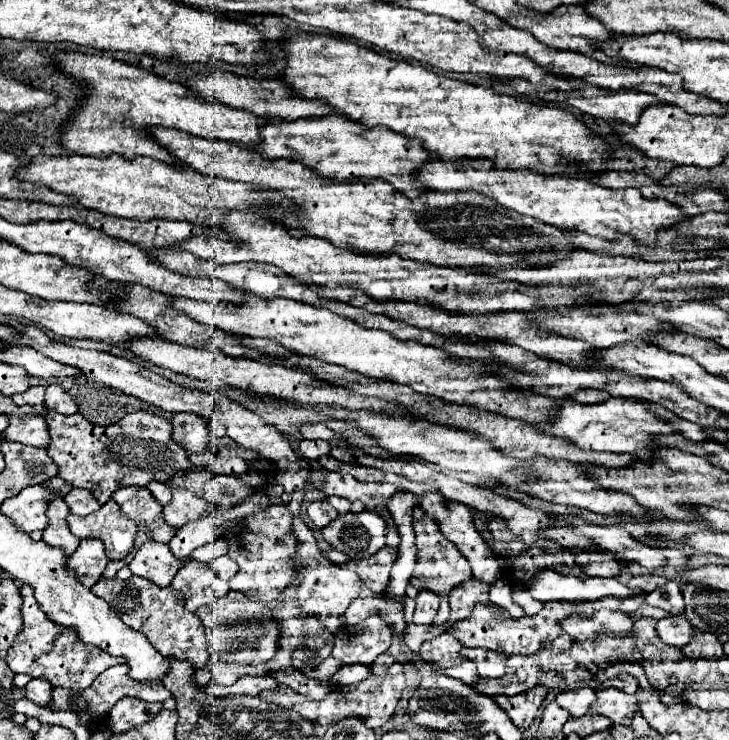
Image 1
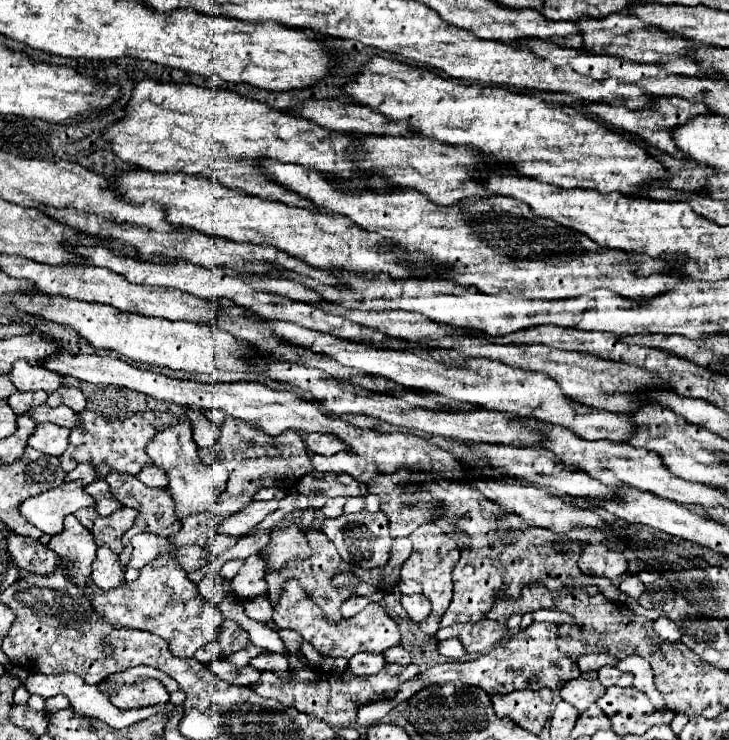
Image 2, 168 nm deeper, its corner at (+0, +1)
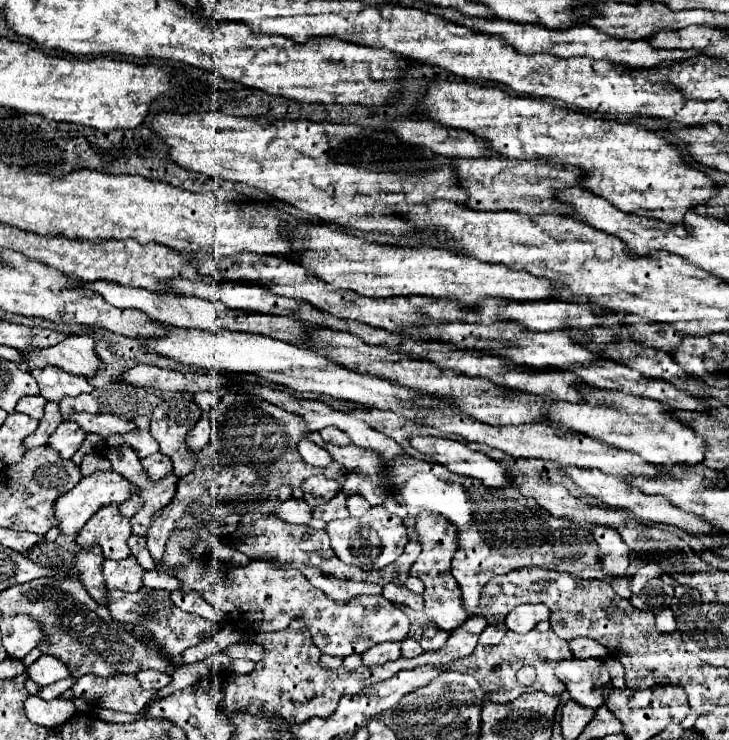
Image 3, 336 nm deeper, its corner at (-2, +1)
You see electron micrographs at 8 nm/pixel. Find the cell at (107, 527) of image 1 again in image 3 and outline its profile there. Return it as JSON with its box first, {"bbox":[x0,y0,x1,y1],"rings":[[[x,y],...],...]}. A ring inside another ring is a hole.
{"bbox":[74,506,130,560],"rings":[[[104,506],[84,524],[74,542],[80,550],[90,550],[94,544],[98,544],[102,546],[106,558],[122,560],[130,556],[126,544],[130,534],[130,520],[120,514],[118,506]]]}

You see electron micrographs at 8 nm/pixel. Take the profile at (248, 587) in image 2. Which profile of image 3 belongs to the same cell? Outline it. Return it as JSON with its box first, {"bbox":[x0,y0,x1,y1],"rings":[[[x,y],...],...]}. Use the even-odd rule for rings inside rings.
{"bbox":[162,530,410,656],"rings":[[[174,530],[164,548],[162,568],[164,568],[164,572],[168,572],[180,580],[182,592],[194,590],[194,592],[202,594],[204,600],[208,604],[212,604],[216,610],[220,610],[220,614],[224,614],[224,618],[230,620],[232,626],[240,632],[250,632],[250,634],[276,632],[276,630],[284,630],[284,626],[288,626],[288,622],[292,622],[292,618],[304,618],[314,644],[320,648],[322,654],[330,654],[330,656],[350,656],[352,652],[362,654],[364,650],[368,650],[380,642],[402,642],[408,636],[410,620],[396,604],[386,604],[382,608],[374,606],[372,610],[356,608],[356,600],[380,598],[380,596],[358,596],[348,602],[338,602],[338,600],[328,598],[322,590],[314,588],[300,570],[282,570],[282,568],[274,568],[274,566],[270,566],[266,562],[258,562],[258,560],[252,560],[248,566],[236,566],[236,564],[230,565],[230,562],[222,562],[222,560],[214,558],[212,554],[196,556],[194,554],[196,540],[198,540],[198,536],[192,530]]]}

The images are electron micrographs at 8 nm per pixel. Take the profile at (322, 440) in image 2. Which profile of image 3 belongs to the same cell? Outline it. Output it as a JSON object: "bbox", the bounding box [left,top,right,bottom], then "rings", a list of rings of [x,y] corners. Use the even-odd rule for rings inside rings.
{"bbox":[320,426,352,446],"rings":[[[328,426],[328,428],[320,430],[320,436],[322,436],[324,442],[332,442],[332,444],[338,444],[338,446],[348,446],[348,444],[352,444],[352,440],[348,438],[348,434],[342,432],[342,430],[336,428],[336,426]]]}

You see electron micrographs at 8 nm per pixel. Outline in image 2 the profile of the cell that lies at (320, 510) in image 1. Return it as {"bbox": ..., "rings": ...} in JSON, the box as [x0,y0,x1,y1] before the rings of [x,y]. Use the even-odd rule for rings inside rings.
{"bbox":[322,498,346,518],"rings":[[[332,498],[332,500],[328,500],[326,504],[324,504],[324,508],[322,508],[322,514],[326,516],[326,518],[336,518],[338,514],[342,514],[342,506],[346,504],[346,498]]]}

